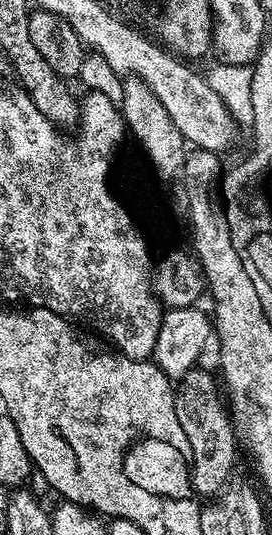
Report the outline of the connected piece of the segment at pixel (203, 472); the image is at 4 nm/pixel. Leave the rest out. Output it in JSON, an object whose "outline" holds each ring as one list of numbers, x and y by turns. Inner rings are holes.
{"outline":[[203,367,186,371,175,393,175,413,189,445,190,479,198,495,216,496,228,481,235,465,239,445,230,412,224,401,218,380],[217,382,217,383,216,383],[221,394,221,395,220,395]]}

